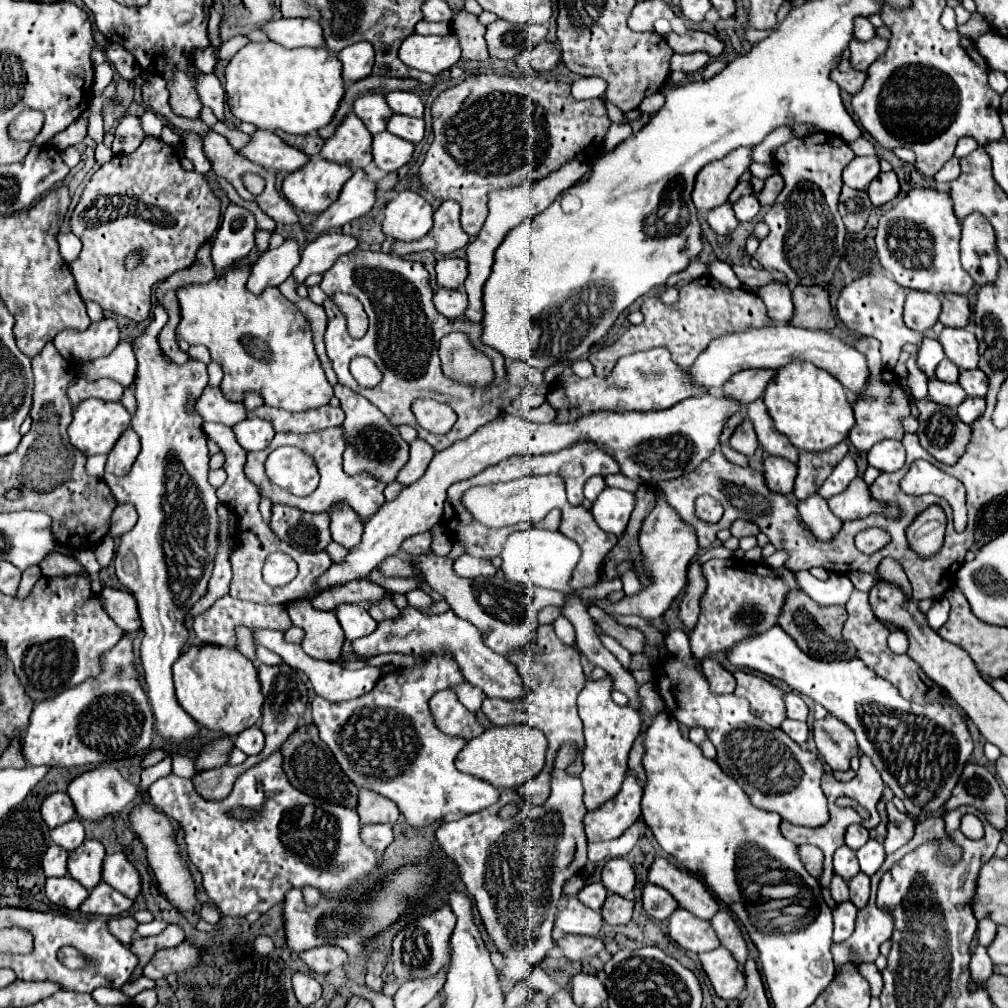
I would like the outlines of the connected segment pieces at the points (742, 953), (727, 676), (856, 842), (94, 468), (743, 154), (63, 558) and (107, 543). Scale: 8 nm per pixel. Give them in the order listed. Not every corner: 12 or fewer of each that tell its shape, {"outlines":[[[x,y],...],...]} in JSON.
{"outlines":[[[720,910],[710,920],[720,944],[744,966],[748,948],[734,916]],[[716,660],[702,662],[714,694],[732,694],[734,676]],[[862,824],[846,830],[846,846],[858,850],[868,842],[868,830]],[[106,456],[88,458],[86,470],[92,476],[104,476]],[[736,148],[696,176],[698,210],[728,202],[750,166],[750,148]],[[53,552],[40,564],[46,578],[86,575],[70,555]],[[110,536],[94,546],[98,562],[106,568],[114,558],[114,540]]]}

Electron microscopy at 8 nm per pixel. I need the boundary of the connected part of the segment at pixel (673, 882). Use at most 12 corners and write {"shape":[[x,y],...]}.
{"shape":[[654,860],[648,880],[684,910],[710,920],[720,910],[698,878]]}

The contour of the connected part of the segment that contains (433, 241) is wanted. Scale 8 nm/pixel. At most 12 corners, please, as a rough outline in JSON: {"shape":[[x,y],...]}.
{"shape":[[442,202],[432,230],[418,242],[394,242],[394,254],[452,254],[468,244],[460,206]]}

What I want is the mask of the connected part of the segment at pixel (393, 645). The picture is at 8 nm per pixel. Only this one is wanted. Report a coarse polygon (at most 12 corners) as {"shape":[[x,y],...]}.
{"shape":[[412,606],[356,638],[376,656],[452,656],[486,698],[524,700],[516,666],[472,624]]}

